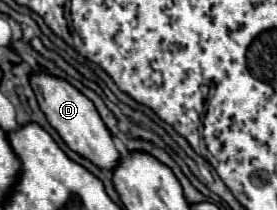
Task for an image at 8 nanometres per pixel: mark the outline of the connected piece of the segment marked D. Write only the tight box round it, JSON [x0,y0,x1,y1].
[30,70,120,170]

